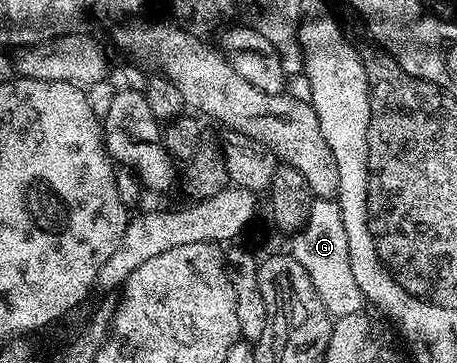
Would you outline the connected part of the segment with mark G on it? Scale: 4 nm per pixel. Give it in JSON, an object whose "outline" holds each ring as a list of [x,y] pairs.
{"outline":[[[336,199],[314,200],[310,217],[292,239],[293,258],[303,263],[303,271],[311,275],[311,283],[315,283],[315,291],[319,291],[319,299],[323,299],[329,316],[336,319],[362,312],[363,298],[359,283],[355,283],[355,274],[351,272],[351,255],[347,247],[347,231],[343,227],[341,202]]]}

